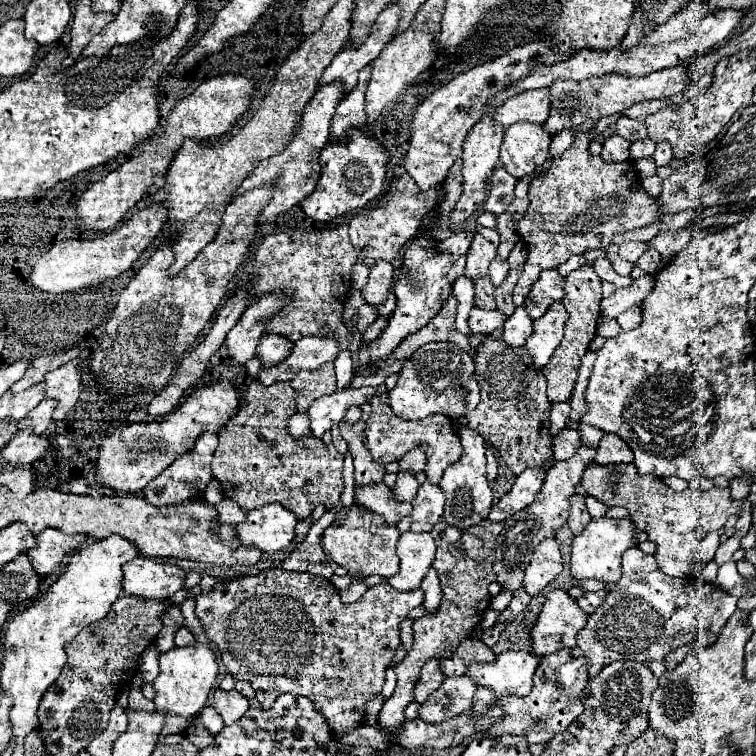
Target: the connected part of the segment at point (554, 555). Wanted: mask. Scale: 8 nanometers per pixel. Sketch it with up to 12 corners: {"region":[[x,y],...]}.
{"region":[[558,541],[536,547],[524,589],[538,595],[560,573]]}

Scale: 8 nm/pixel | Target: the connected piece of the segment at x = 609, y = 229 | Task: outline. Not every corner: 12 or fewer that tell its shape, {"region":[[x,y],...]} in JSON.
{"region":[[586,131],[530,181],[524,303],[544,269],[662,217]]}

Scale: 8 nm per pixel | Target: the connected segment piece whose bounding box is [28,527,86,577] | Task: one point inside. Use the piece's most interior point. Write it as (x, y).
(52, 546)

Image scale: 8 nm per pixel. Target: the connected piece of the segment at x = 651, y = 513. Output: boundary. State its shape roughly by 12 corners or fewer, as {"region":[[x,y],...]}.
{"region":[[590,463],[582,479],[624,507],[670,577],[742,501],[728,487],[672,491],[634,463]]}

